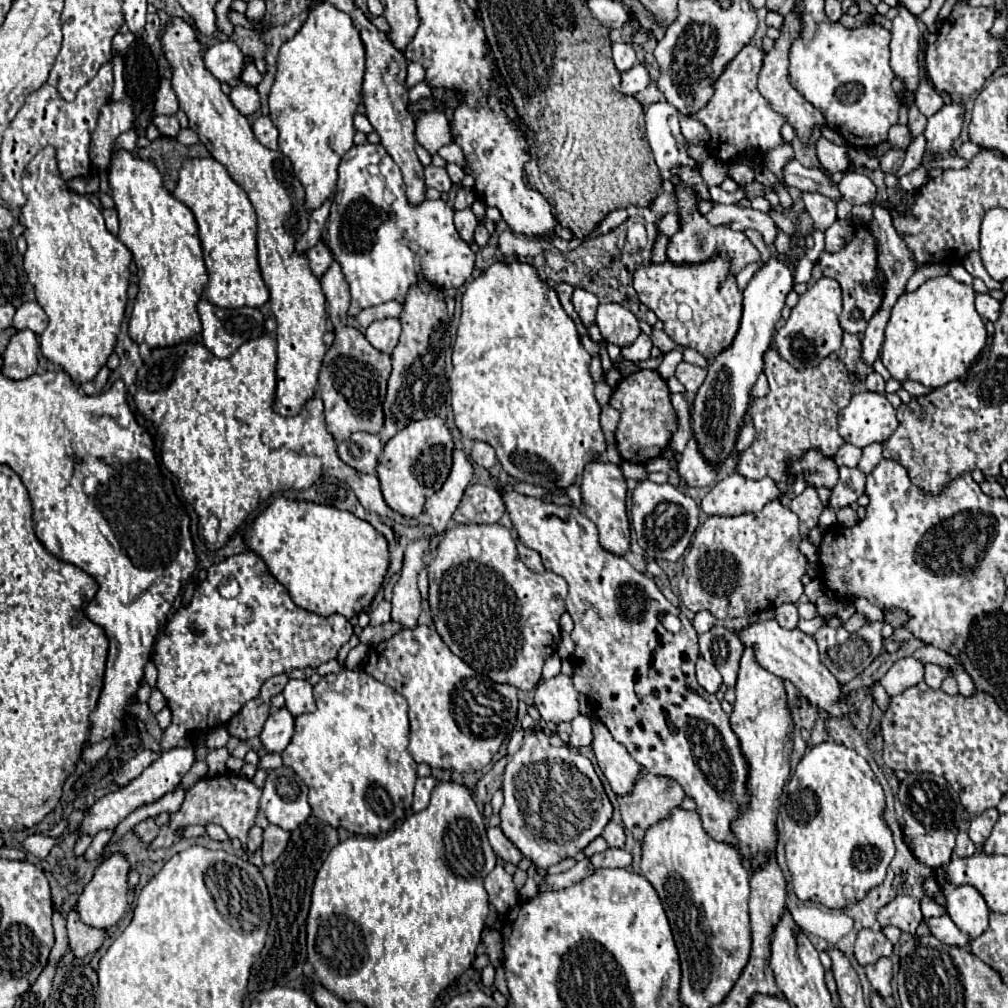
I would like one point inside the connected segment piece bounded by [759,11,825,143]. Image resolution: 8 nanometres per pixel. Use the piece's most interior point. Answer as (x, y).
(774, 85)

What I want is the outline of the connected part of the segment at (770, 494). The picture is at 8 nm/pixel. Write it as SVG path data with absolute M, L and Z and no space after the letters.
M735 473L723 481L719 481L713 491L705 495L701 501L701 509L707 515L743 515L755 513L765 507L765 503L779 499L779 489L773 479L765 477L759 481L745 479L743 475Z

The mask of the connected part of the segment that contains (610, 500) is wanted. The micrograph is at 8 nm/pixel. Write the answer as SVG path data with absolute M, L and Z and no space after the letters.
M591 461L585 465L583 479L581 479L581 499L583 499L583 513L597 525L599 529L599 543L603 549L625 555L629 551L629 519L627 519L627 507L625 507L625 477L621 471L621 465L609 463L609 461Z

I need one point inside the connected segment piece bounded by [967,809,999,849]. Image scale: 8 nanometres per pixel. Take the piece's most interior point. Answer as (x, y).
(980, 826)

